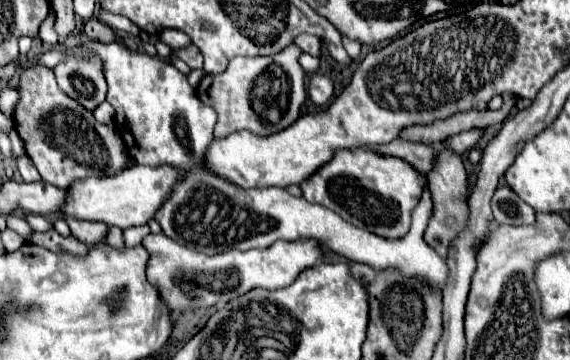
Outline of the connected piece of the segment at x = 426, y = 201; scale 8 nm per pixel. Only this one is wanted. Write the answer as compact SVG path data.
M195 172L195 176L187 180L187 184L179 184L179 188L175 188L175 196L171 196L171 200L167 200L163 208L159 208L155 220L161 224L163 234L169 236L171 240L209 256L227 250L269 248L279 238L281 240L315 238L327 250L347 256L355 262L365 262L375 270L399 268L405 276L413 274L423 276L441 290L447 280L447 264L423 240L423 232L427 228L431 210L433 200L429 188L425 188L419 206L413 210L411 230L407 232L407 236L399 240L387 240L363 228L355 228L329 208L311 204L303 198L295 198L283 188L259 188L259 190L231 188L231 184L215 180L215 176L207 176L207 172Z

